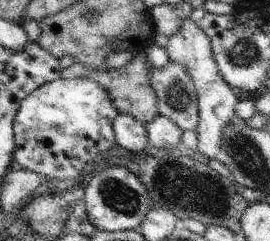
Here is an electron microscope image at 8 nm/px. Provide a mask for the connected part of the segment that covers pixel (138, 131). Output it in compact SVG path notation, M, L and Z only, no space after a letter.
M117 115L113 123L115 141L121 151L137 153L143 157L143 149L149 147L146 125L135 119L133 115Z

